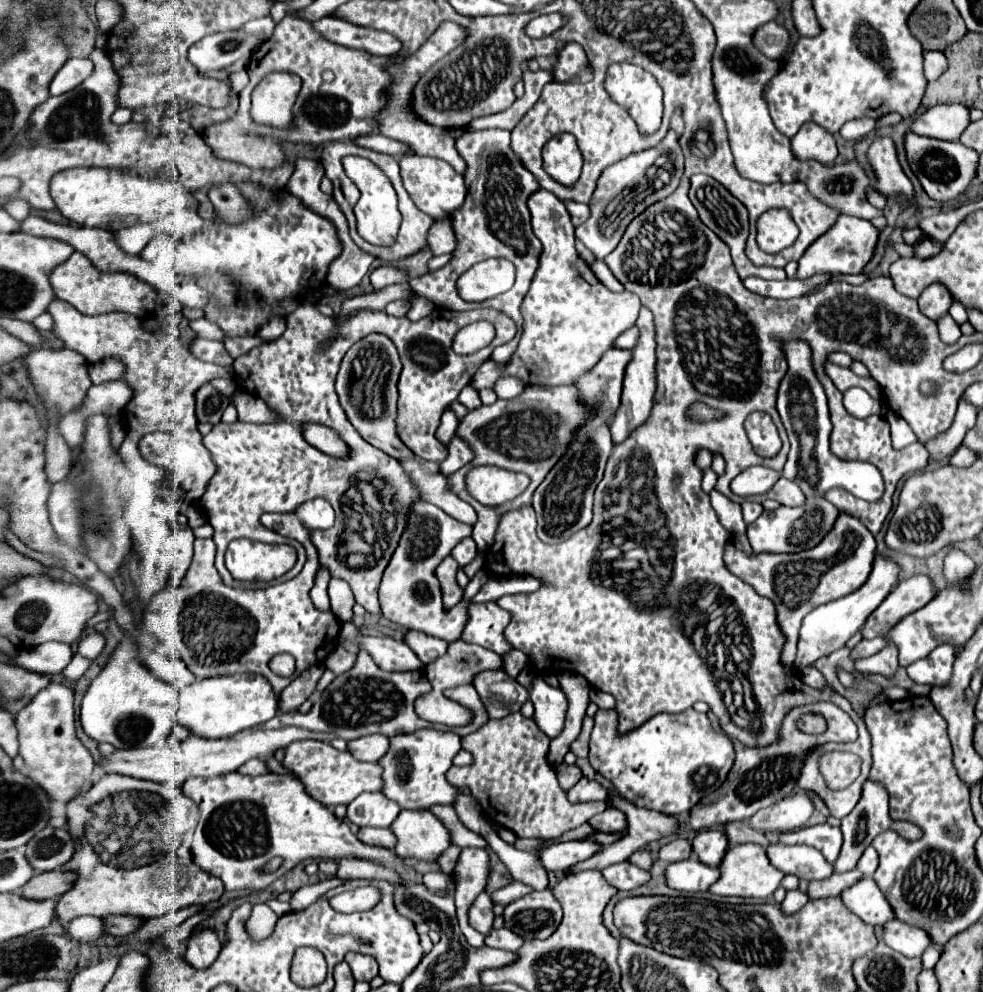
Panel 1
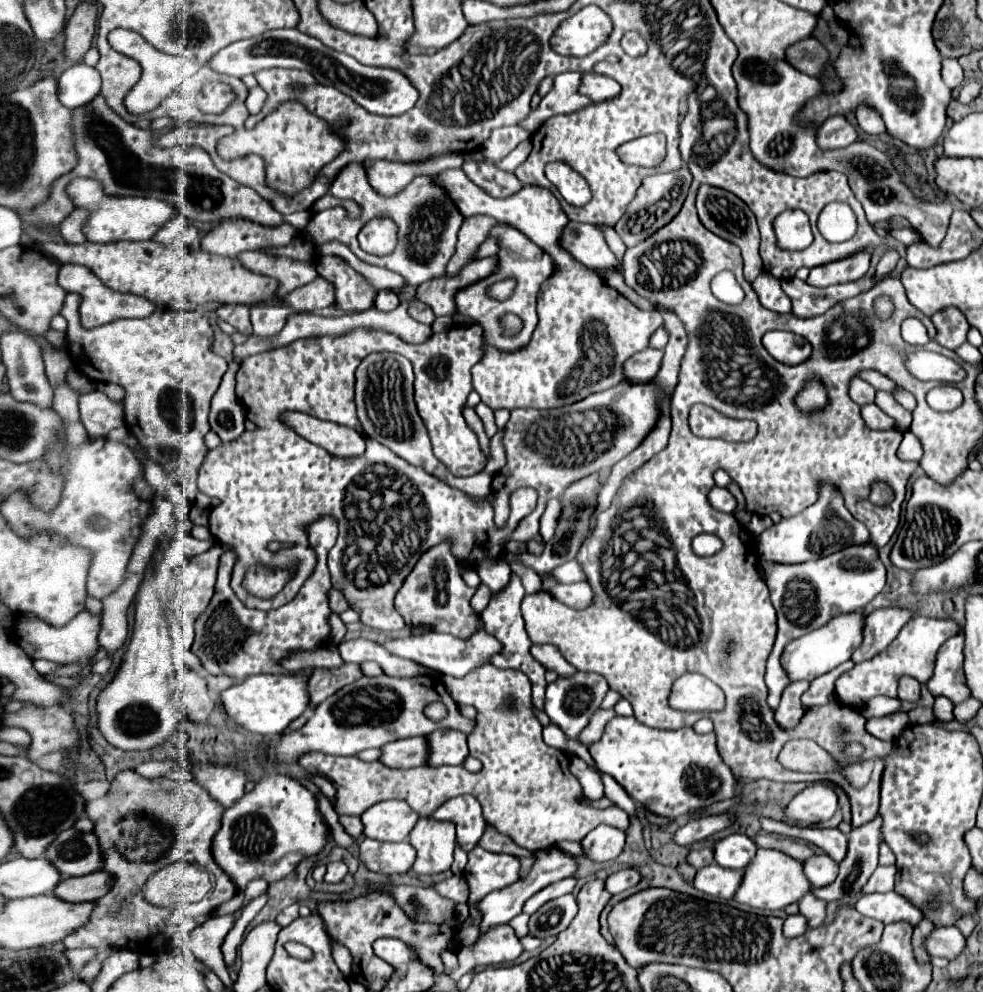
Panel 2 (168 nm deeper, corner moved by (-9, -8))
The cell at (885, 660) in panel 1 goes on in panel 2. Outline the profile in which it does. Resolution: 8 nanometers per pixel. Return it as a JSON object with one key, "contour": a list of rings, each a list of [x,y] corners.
{"contour":[[[901,678],[899,684],[899,700],[907,700],[907,702],[917,702],[919,700],[919,682],[913,678]]]}

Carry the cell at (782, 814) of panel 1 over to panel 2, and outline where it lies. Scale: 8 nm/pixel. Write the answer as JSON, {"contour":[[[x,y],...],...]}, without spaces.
{"contour":[[[815,782],[787,804],[787,816],[795,824],[811,826],[829,820],[837,810],[837,800],[839,798],[833,784]]]}

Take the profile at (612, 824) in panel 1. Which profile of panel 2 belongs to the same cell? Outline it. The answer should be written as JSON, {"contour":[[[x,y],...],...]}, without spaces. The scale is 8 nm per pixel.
{"contour":[[[607,824],[597,826],[581,840],[583,856],[599,864],[613,862],[621,854],[623,846],[625,846],[625,832]]]}

